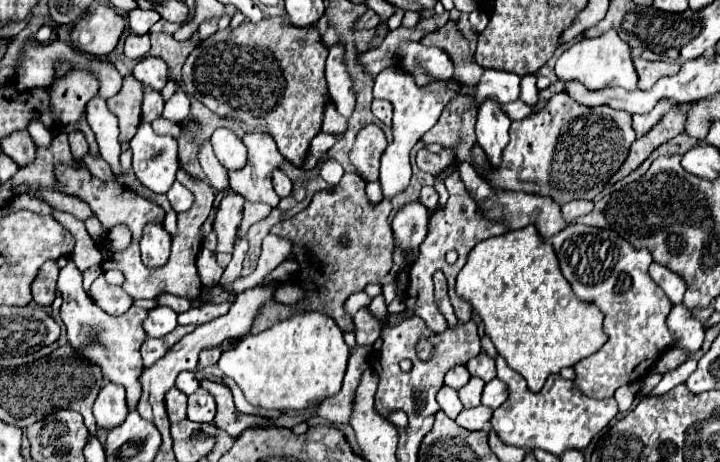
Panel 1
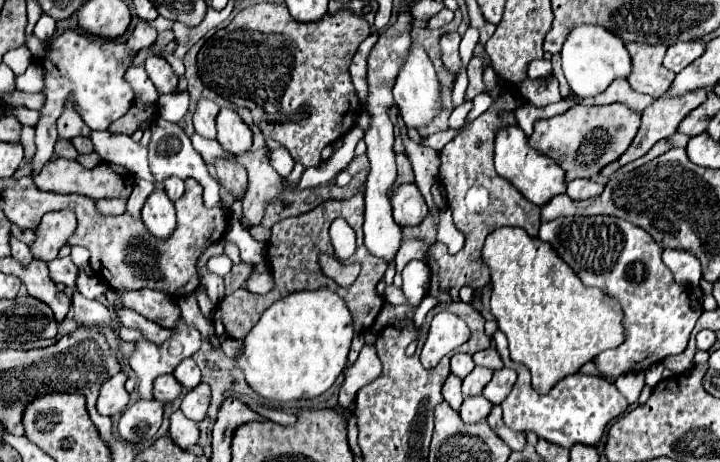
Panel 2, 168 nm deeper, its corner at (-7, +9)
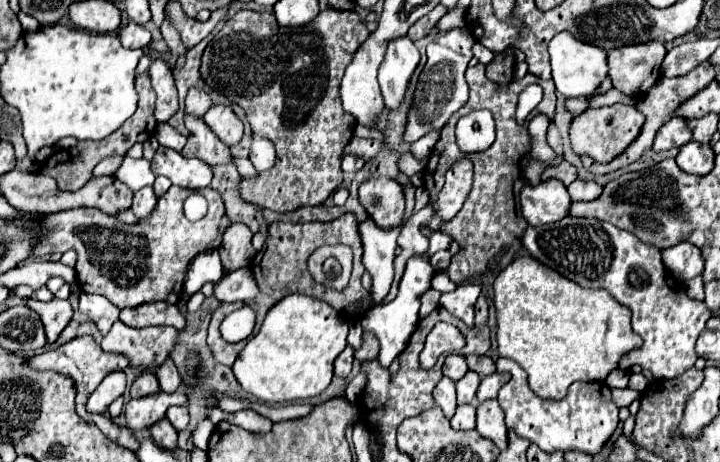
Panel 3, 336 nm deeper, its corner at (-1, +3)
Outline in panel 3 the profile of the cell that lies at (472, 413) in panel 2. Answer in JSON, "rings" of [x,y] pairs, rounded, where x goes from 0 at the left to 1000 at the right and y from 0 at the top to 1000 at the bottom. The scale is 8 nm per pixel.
{"rings":[[[636,877],[636,885],[633,885],[631,903],[625,907],[625,916],[628,916],[628,929],[644,929],[644,933],[658,929],[658,920],[661,920],[658,877]]]}

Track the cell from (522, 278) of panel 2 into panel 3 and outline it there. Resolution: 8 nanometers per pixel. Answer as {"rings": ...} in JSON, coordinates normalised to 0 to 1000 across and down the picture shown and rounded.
{"rings":[[[717,556],[686,608],[686,660],[692,690],[692,764],[714,777],[733,807],[736,842],[756,864],[781,864],[800,825],[839,825],[861,777],[889,751],[889,729],[875,708],[875,673],[839,626],[811,626],[783,604],[769,582],[753,578],[742,556]]]}

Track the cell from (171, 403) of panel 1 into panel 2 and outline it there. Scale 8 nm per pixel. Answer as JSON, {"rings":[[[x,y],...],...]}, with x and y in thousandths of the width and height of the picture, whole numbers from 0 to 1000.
{"rings":[[[225,812],[214,829],[214,864],[225,868],[225,877],[242,872],[244,864],[250,864],[253,846],[256,846],[253,833],[247,833],[247,825],[239,812]]]}

